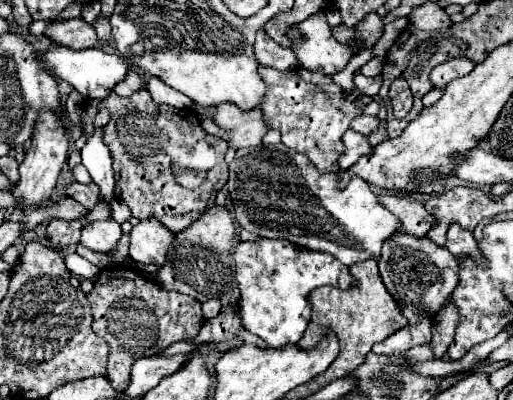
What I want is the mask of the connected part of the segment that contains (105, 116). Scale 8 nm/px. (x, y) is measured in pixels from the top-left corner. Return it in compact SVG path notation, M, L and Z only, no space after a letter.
M99 109L93 119L93 135L87 139L85 147L81 149L81 163L89 171L91 179L99 185L101 197L105 201L113 201L113 169L111 169L111 153L103 143L103 127L109 123L111 113L107 109Z

